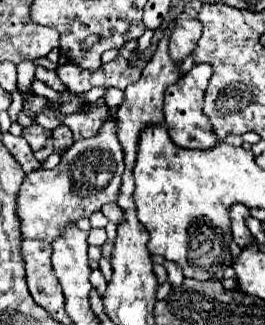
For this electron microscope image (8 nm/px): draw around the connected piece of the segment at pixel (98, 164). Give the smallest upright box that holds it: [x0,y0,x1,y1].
[17,117,123,243]

